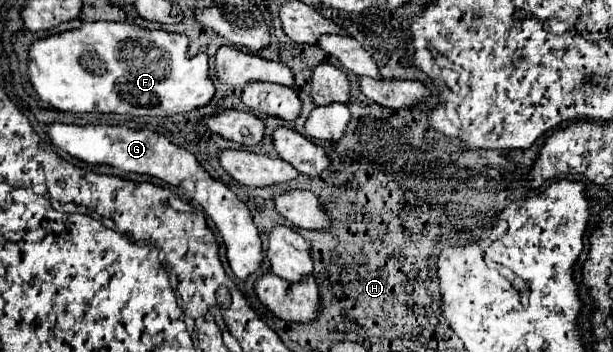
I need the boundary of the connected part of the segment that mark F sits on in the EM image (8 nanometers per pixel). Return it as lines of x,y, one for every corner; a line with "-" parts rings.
95,21
81,29
39,39
29,51
29,79
37,95
59,111
71,113
119,113
131,117
173,117
209,105
215,87
209,79
207,53
189,57
187,35
151,31
133,23

